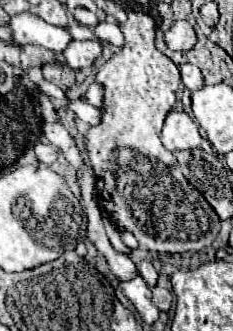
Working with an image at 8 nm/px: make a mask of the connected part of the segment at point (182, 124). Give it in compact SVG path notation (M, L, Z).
M169 111L161 141L169 151L175 149L195 149L201 145L201 135L199 135L199 125L185 113L185 111Z

